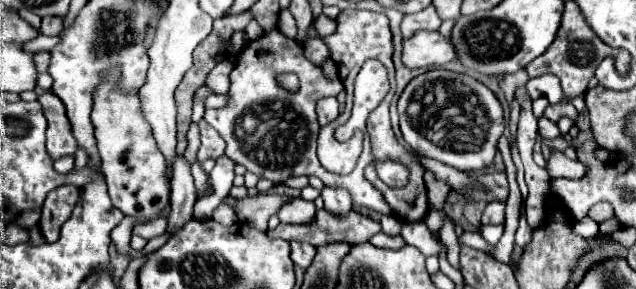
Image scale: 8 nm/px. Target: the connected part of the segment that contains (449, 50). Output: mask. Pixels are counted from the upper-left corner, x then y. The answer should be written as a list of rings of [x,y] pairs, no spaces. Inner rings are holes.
[[[420,31],[404,41],[402,63],[410,69],[442,67],[452,59],[456,59],[456,49],[450,37],[444,37],[438,31]]]

